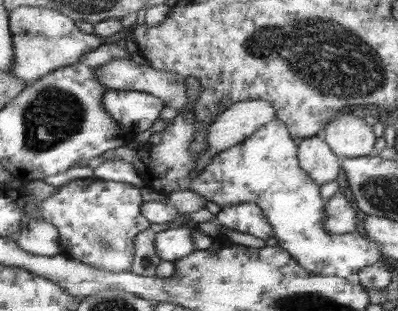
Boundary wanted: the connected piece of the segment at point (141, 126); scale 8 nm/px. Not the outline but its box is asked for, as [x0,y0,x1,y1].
[103,89,165,135]

